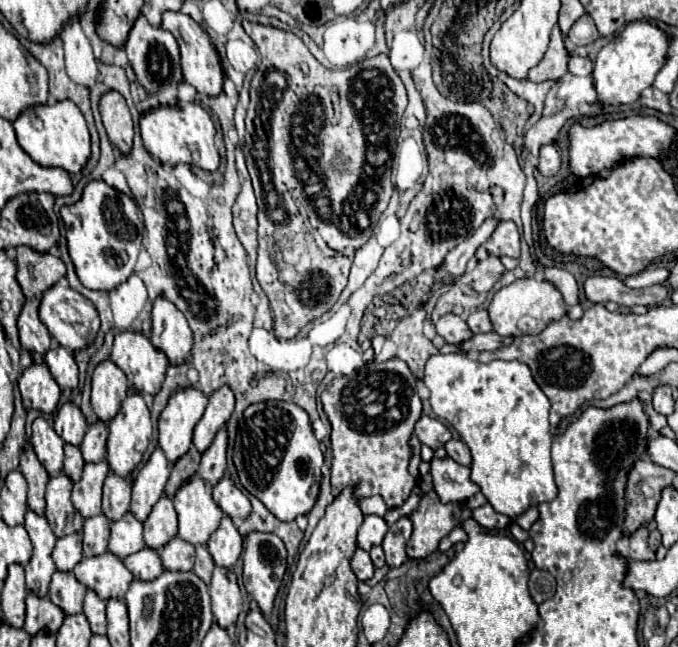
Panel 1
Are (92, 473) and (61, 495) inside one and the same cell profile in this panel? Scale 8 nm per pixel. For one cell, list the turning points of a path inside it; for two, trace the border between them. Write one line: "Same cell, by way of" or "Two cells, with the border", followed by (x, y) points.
Two cells, with the border (74, 483), (72, 491), (73, 506), (81, 513), (81, 516), (83, 516), (84, 519)

